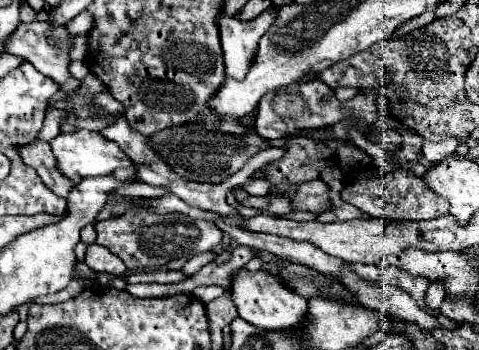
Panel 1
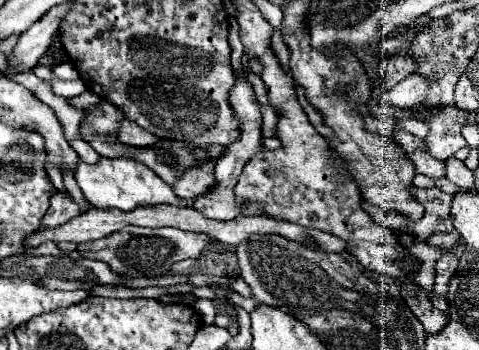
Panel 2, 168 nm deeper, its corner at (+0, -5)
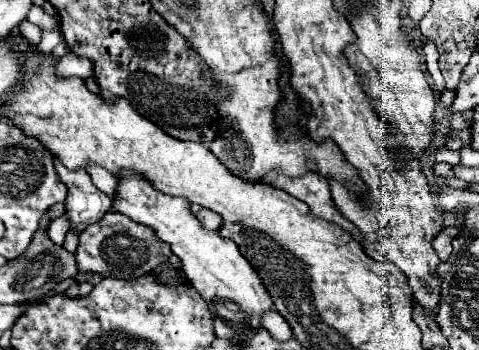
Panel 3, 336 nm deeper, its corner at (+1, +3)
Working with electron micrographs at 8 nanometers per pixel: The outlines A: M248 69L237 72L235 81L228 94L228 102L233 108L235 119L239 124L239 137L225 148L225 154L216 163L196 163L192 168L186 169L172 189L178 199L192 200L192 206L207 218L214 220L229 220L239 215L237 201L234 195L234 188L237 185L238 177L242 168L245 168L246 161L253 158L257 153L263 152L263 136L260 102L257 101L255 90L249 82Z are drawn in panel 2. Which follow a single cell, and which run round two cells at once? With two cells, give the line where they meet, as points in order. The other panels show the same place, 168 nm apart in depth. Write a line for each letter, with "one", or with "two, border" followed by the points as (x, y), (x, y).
A: two, border (215, 163), (213, 167), (214, 181), (211, 186), (203, 194), (198, 195), (192, 200)

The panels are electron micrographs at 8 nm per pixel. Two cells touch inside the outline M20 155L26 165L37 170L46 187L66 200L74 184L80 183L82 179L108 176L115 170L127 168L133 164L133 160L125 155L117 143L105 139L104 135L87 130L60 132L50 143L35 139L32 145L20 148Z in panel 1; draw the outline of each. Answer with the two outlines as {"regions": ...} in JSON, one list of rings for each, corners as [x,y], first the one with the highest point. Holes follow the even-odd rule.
{"regions":[[[[75,130],[72,133],[60,132],[50,141],[53,154],[61,174],[72,183],[78,184],[85,178],[100,178],[108,176],[120,168],[132,166],[133,160],[125,155],[114,141],[105,139],[104,135],[87,130]]],[[[35,139],[32,145],[20,148],[20,155],[26,165],[37,170],[46,187],[49,187],[55,195],[68,200],[74,183],[59,171],[50,143]]]]}

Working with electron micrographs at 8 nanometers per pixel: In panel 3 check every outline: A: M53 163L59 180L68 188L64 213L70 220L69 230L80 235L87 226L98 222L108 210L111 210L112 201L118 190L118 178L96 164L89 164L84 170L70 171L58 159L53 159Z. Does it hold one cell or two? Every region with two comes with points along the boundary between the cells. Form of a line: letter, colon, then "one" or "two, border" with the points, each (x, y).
A: two, border (85, 169), (92, 182), (112, 200)

